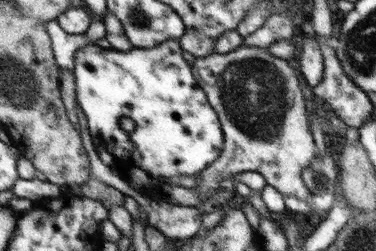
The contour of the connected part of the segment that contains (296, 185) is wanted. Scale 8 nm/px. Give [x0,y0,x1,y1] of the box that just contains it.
[190,45,316,206]

